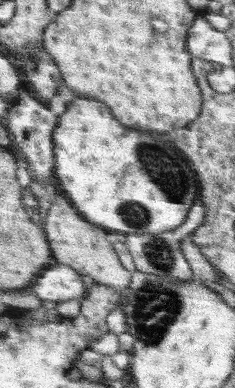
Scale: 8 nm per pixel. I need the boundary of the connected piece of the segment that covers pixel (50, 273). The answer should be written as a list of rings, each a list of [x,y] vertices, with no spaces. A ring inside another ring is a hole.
[[[66,264],[49,267],[31,292],[46,301],[57,302],[58,311],[64,317],[78,318],[83,310],[82,299],[89,292],[82,275],[81,271]]]

